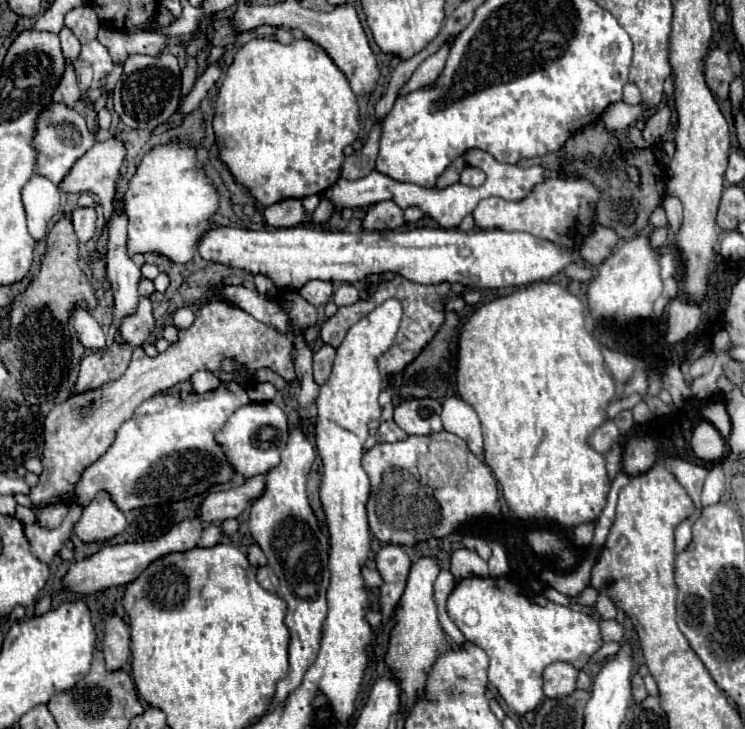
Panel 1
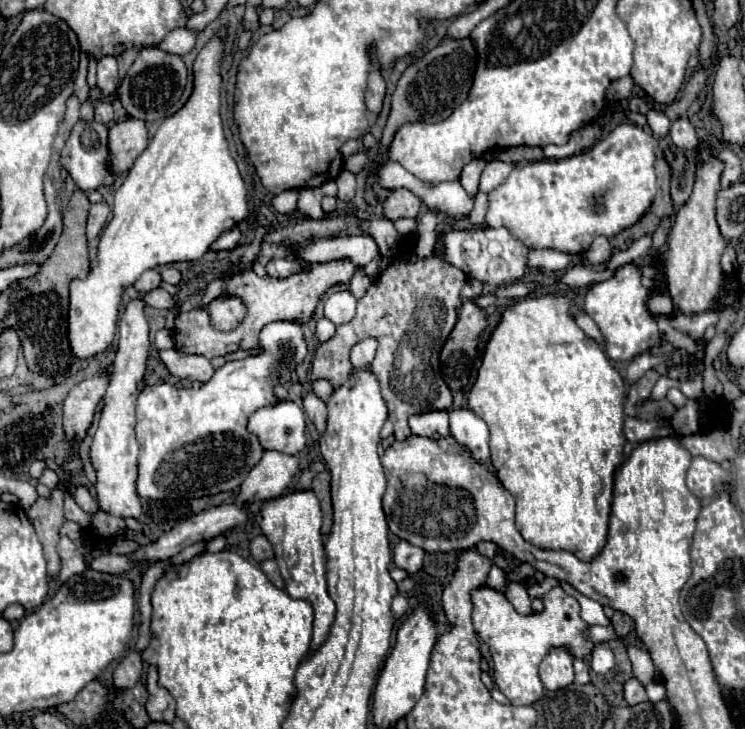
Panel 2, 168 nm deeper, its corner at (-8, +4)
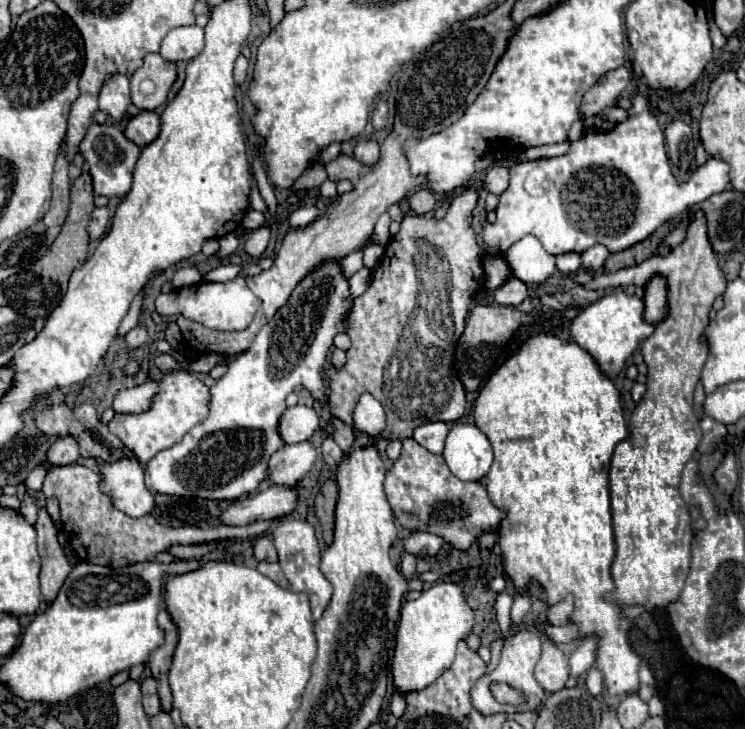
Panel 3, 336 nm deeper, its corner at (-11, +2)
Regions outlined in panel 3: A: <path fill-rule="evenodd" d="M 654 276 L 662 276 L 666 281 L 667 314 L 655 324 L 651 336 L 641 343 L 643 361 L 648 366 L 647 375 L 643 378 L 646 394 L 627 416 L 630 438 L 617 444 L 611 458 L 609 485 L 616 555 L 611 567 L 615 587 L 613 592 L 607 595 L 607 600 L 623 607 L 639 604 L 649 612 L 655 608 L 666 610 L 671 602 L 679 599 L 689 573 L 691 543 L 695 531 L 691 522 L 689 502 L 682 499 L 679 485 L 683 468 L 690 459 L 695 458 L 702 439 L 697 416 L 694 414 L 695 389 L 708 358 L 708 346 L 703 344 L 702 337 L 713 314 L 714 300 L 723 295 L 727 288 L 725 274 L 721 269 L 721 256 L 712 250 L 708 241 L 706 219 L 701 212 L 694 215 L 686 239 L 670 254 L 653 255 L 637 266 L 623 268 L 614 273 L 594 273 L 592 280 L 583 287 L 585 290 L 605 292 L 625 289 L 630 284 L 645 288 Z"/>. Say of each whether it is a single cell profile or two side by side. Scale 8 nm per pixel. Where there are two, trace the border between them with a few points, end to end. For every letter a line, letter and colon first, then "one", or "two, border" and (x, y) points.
A: one

